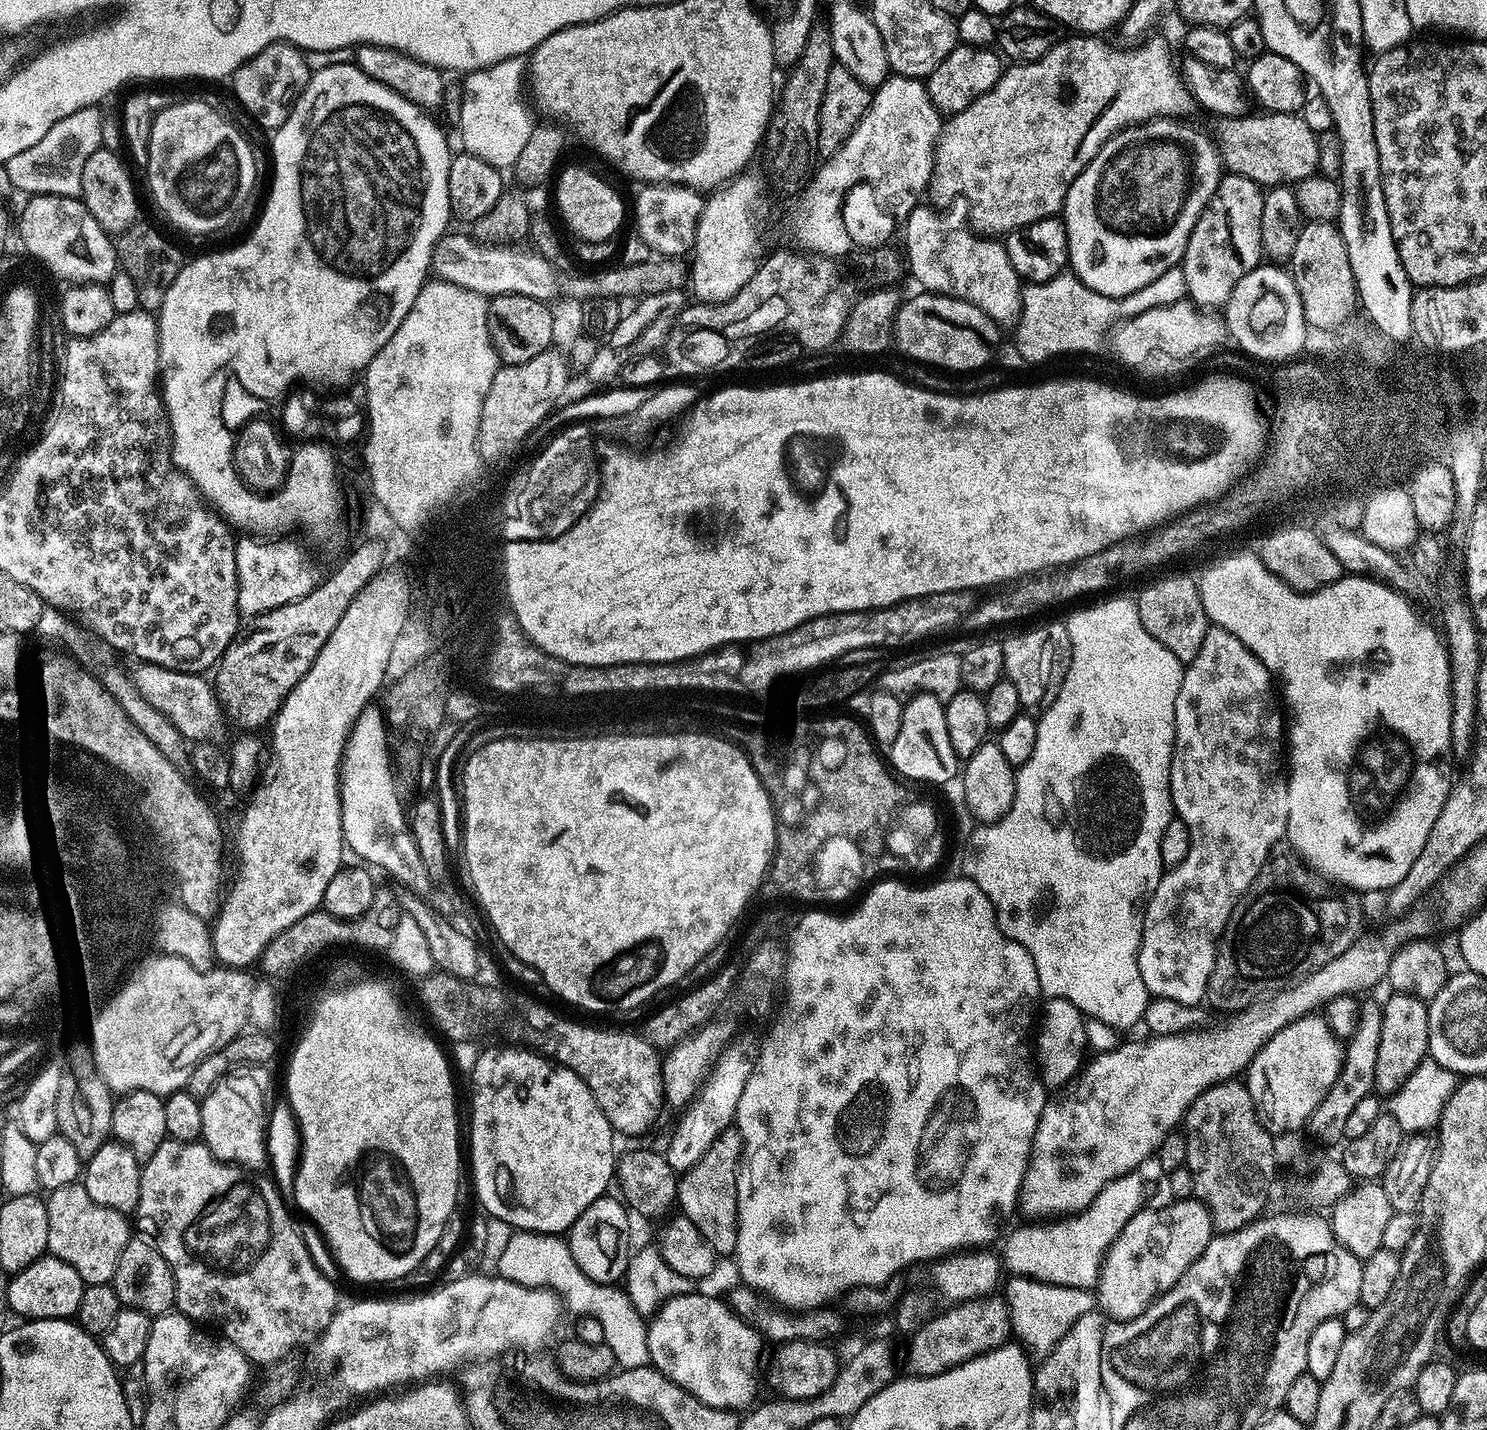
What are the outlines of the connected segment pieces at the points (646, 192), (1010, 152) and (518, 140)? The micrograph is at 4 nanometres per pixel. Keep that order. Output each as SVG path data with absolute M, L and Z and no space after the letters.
M644 184L641 189L636 196L635 235L641 236L645 249L652 251L653 248L657 257L687 257L695 246L705 197L697 189L686 188L683 184Z
M1068 34L1061 38L1042 58L1016 62L1005 67L998 82L994 82L994 86L990 90L986 90L986 94L982 94L982 98L974 98L974 102L970 102L970 106L966 106L966 110L947 117L946 123L941 127L940 136L936 139L936 155L932 158L932 177L928 183L927 199L936 206L947 206L958 198L964 199L968 203L968 223L972 231L989 238L1003 237L1015 228L1021 228L1030 222L1038 222L1063 213L1066 194L1070 190L1074 178L1078 178L1078 174L1082 174L1082 170L1086 170L1086 166L1098 154L1098 150L1102 150L1102 146L1109 138L1124 128L1131 128L1134 124L1142 124L1157 118L1188 118L1192 108L1194 109L1192 91L1184 83L1184 77L1178 67L1178 60L1176 64L1175 58L1172 57L1171 46L1162 37L1156 35L1149 35L1147 39L1140 42L1145 42L1145 44L1140 44L1137 48L1119 48L1116 44L1107 44L1104 38L1096 34Z
M512 57L480 71L467 73L463 79L464 92L458 118L461 147L463 151L501 170L516 164L534 127L534 121L521 100L525 74L525 61L521 57Z

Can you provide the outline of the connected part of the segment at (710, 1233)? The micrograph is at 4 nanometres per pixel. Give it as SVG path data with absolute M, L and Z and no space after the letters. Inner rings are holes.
M734 1126L724 1128L696 1163L679 1177L676 1189L679 1211L698 1226L702 1238L721 1257L731 1257L736 1250L736 1179L743 1150L740 1131Z

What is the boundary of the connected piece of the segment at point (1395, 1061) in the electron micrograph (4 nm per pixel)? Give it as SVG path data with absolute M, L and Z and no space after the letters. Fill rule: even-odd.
M1405 992L1389 995L1388 1001L1382 1004L1382 1030L1378 1034L1378 1063L1374 1066L1375 1091L1381 1097L1391 1097L1403 1083L1410 1078L1414 1070L1418 1069L1421 1062L1428 1056L1428 1039L1430 1038L1430 1026L1428 1025L1428 1004Z

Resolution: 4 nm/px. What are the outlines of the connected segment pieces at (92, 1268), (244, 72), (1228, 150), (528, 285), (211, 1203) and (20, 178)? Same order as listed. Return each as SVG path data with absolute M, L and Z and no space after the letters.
M83 1183L67 1184L58 1190L48 1192L46 1196L48 1206L48 1252L64 1264L74 1266L83 1278L85 1285L106 1284L114 1278L114 1270L118 1266L118 1258L130 1239L128 1232L129 1217L118 1210L110 1210L106 1206L98 1206L90 1194L86 1194Z
M281 42L266 46L258 54L254 54L254 58L250 58L246 62L242 62L242 66L238 66L238 70L232 73L230 83L232 83L232 92L236 95L236 100L267 130L275 130L282 126L282 122L286 122L286 118L292 112L296 100L304 93L304 87L310 79L310 69L304 61L304 52L297 48L295 44Z
M1291 111L1272 112L1268 116L1234 116L1219 121L1214 143L1219 151L1223 167L1231 175L1250 178L1250 182L1261 186L1295 186L1307 176L1317 175L1319 164L1317 133L1312 132L1300 114Z
M455 230L440 237L432 251L431 271L435 279L474 290L485 298L502 294L522 294L535 300L552 302L558 296L558 273L550 262L537 256L535 251L519 252L516 246L480 244L471 235Z
M164 1139L154 1150L149 1160L143 1161L140 1174L140 1201L135 1215L152 1220L156 1227L154 1243L161 1254L168 1254L174 1248L182 1248L182 1230L200 1222L198 1216L208 1218L210 1226L236 1228L248 1194L250 1174L239 1164L226 1164L202 1142L187 1144L177 1140Z
M99 107L79 108L74 114L54 122L46 134L30 150L14 154L7 162L10 182L18 193L28 192L32 196L74 196L79 197L82 190L82 168L86 158L94 154L105 143L104 120Z

